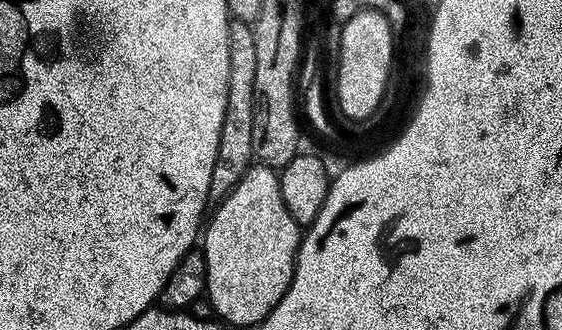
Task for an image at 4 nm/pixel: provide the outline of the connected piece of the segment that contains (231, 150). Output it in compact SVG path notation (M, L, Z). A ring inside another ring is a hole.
M237 18L229 22L229 65L230 86L227 89L226 115L223 120L218 161L214 165L213 179L210 180L209 199L219 202L243 178L244 171L252 164L253 115L255 114L255 85L257 73L257 53L254 30L248 23Z

